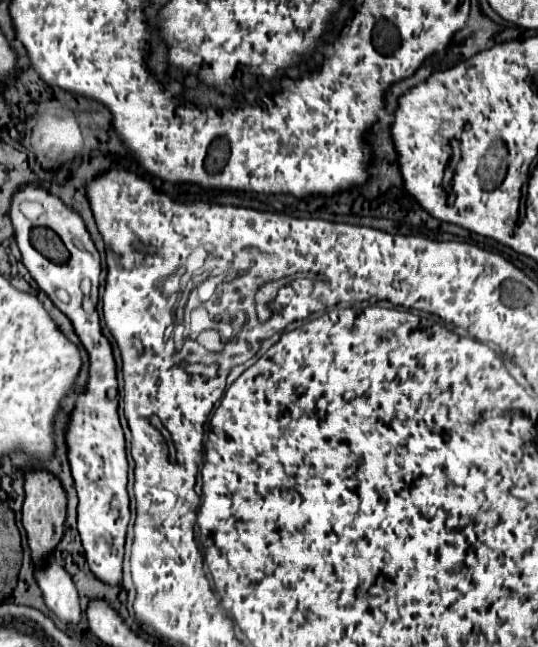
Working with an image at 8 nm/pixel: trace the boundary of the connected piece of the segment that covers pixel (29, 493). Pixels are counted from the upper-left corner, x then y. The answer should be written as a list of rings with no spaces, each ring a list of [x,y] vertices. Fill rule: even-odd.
[[[27,471],[25,473],[25,503],[23,503],[23,527],[27,533],[27,543],[33,555],[33,561],[39,563],[39,555],[45,549],[55,549],[63,539],[67,497],[65,491],[51,473],[47,471]]]

